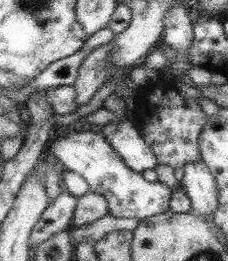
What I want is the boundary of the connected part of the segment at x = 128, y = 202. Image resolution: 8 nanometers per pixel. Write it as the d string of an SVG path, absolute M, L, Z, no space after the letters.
M58 129L48 150L60 160L65 170L86 178L90 192L104 195L110 205L109 213L113 217L137 217L141 222L171 210L175 188L166 187L164 183L157 181L146 181L142 173L128 167L102 132L90 129L83 132L77 129Z

